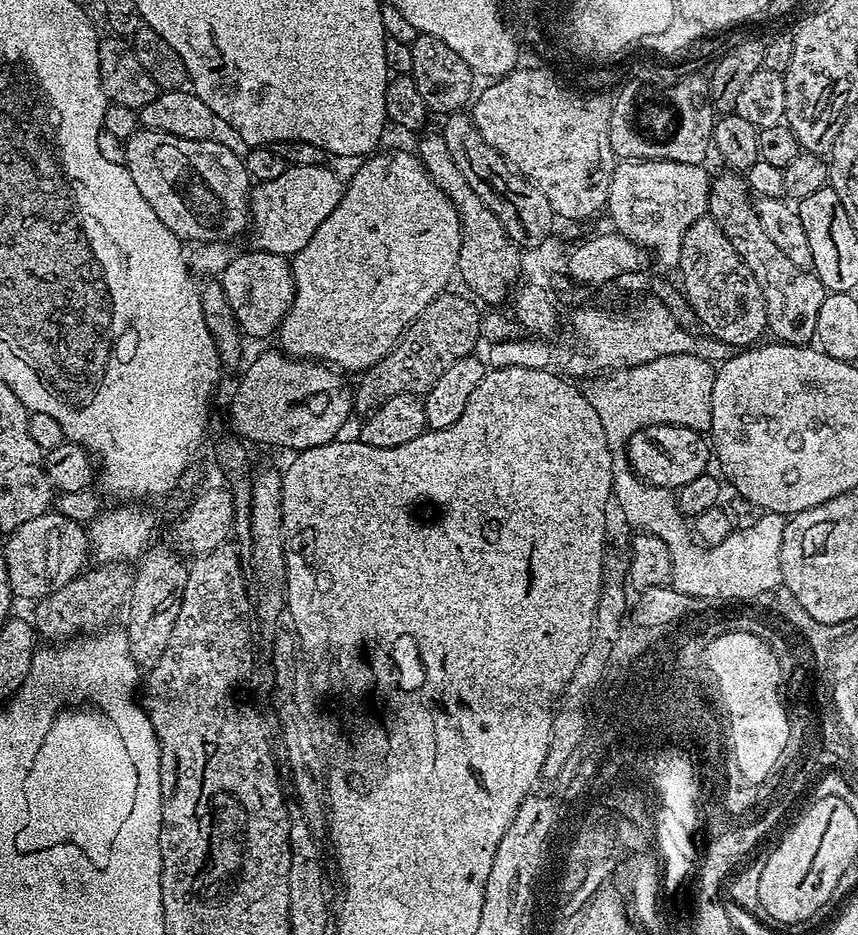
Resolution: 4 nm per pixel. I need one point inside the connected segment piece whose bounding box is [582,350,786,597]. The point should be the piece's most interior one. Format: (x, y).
(676, 389)

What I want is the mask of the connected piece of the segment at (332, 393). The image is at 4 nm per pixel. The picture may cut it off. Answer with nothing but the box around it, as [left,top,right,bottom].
[231,350,354,453]

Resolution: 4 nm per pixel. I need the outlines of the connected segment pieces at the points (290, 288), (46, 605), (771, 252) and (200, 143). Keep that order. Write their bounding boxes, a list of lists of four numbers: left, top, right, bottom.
[[218,250,296,336],[34,562,133,642],[707,170,826,345],[124,127,250,244]]

